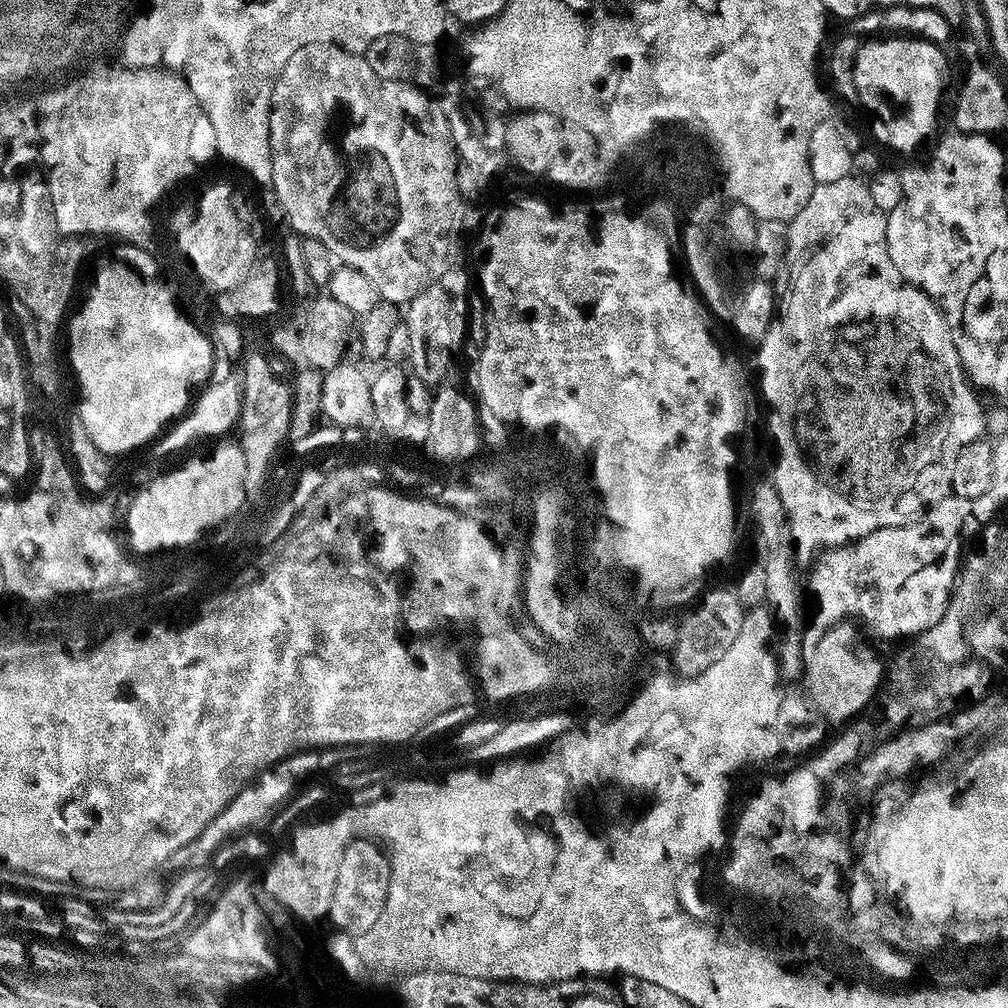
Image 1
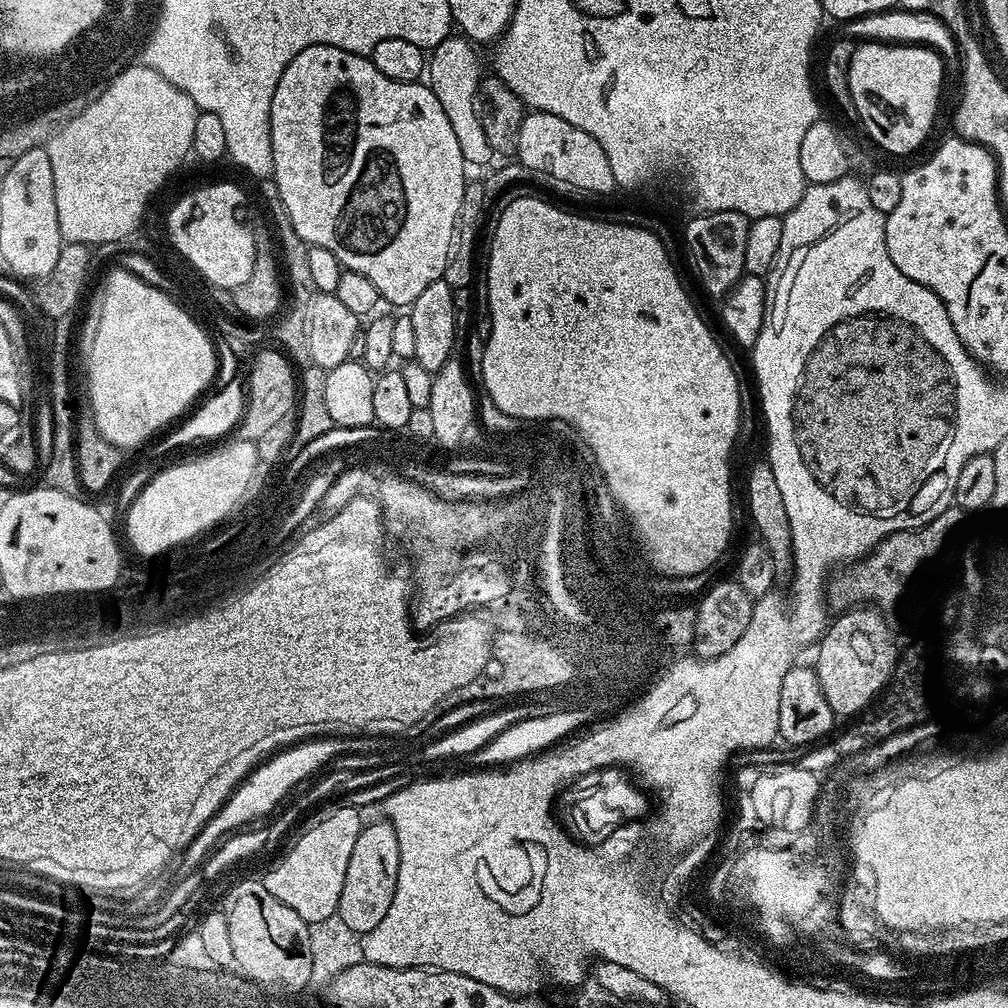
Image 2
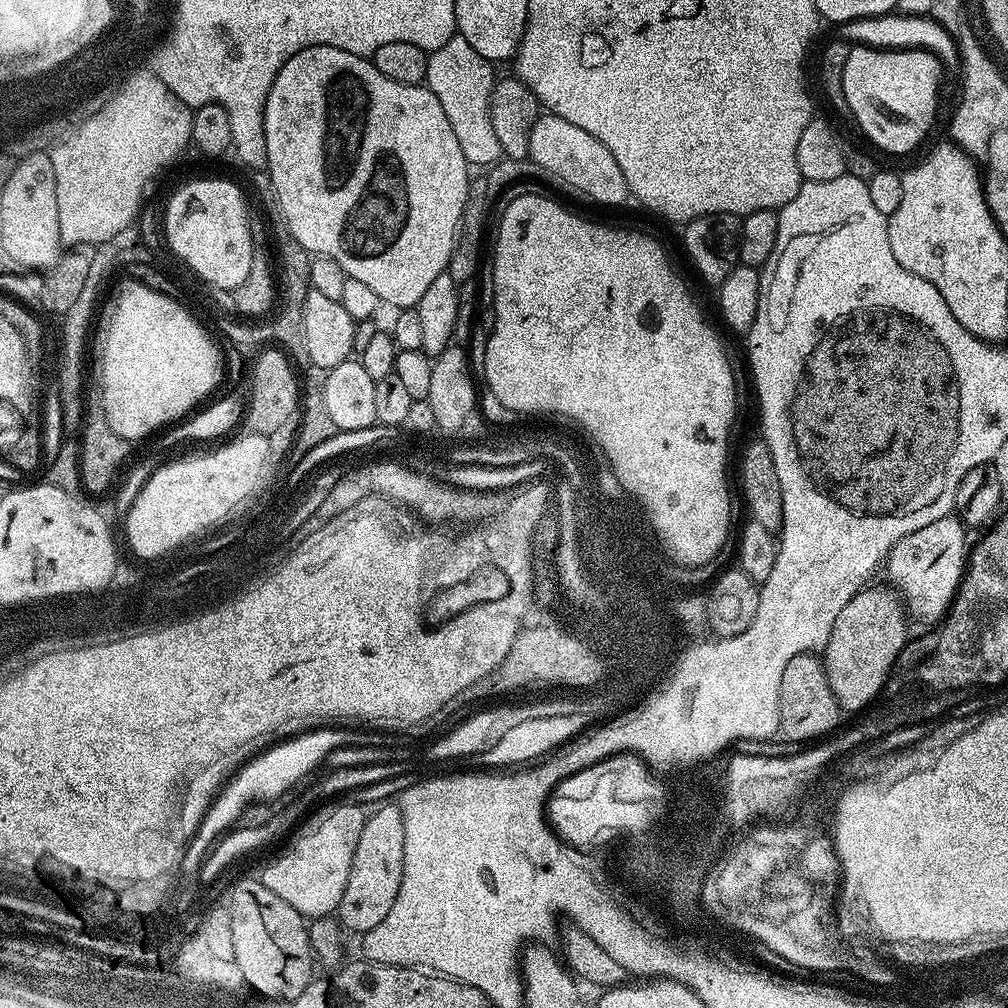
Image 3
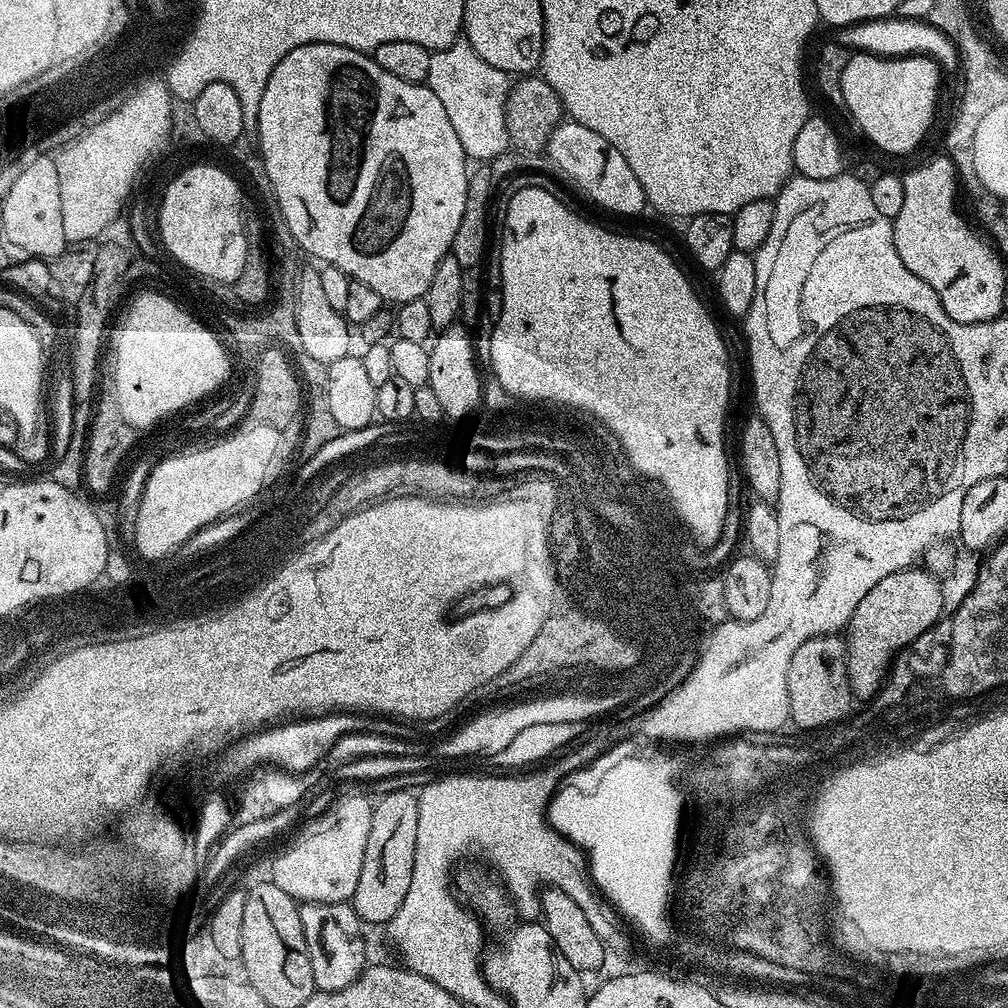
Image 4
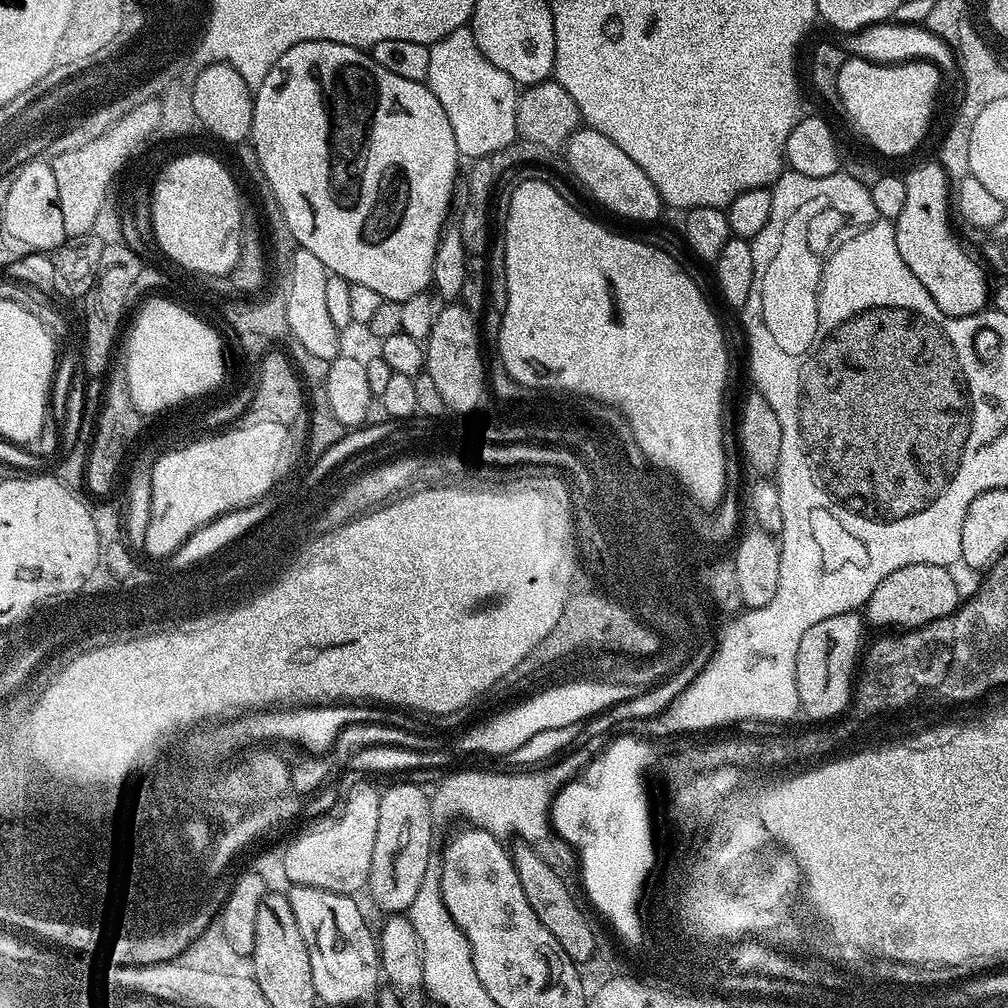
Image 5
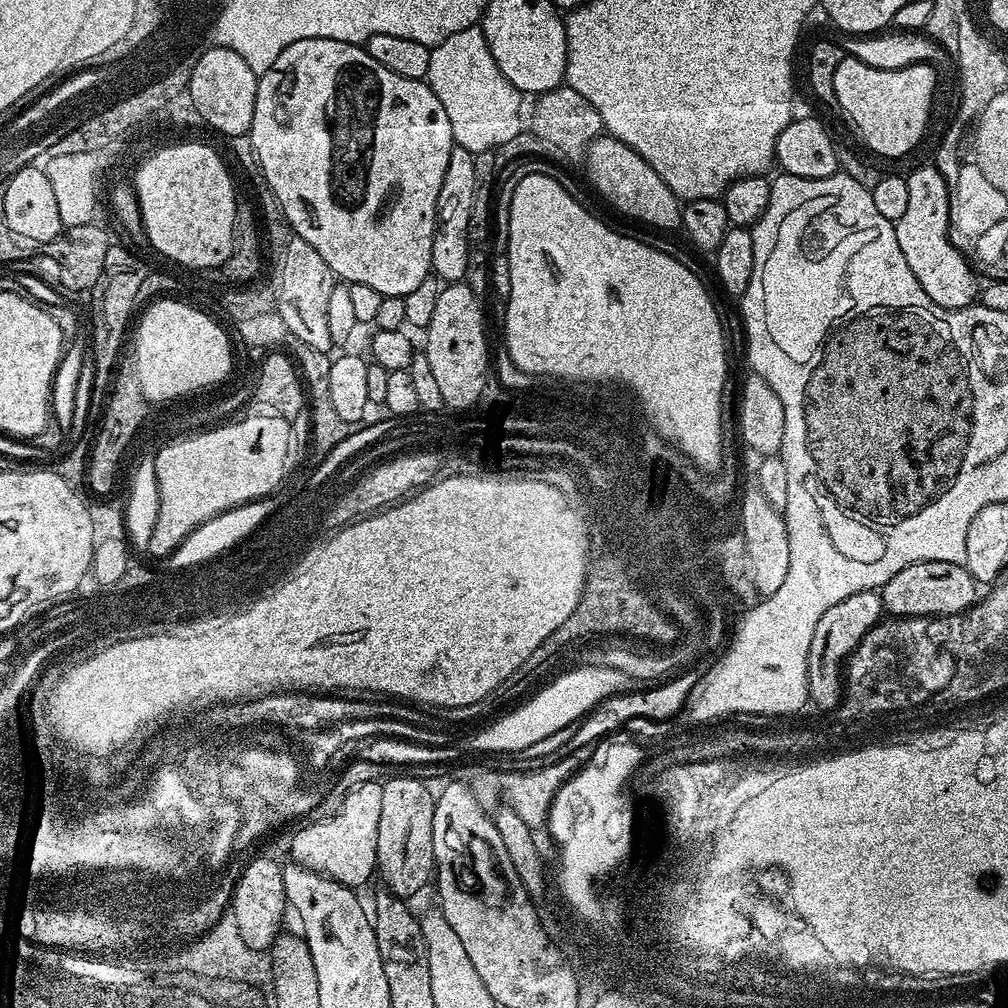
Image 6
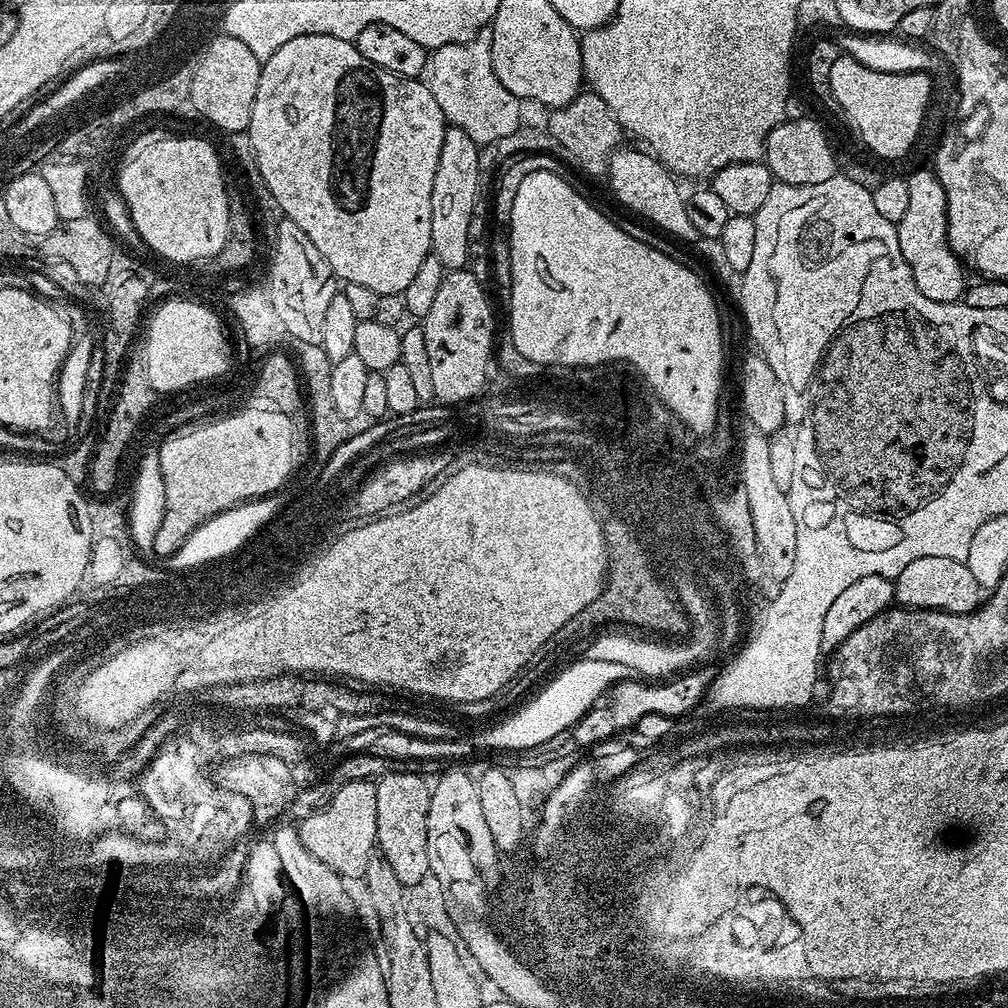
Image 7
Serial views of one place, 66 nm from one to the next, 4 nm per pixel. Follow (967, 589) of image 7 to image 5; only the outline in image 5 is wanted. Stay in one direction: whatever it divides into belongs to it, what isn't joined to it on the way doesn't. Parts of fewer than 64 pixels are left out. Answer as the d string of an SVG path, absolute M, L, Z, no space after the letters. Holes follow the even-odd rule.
M911 564L894 570L894 574L886 574L868 599L867 623L880 628L876 630L911 630L952 615L960 607L962 595L955 578L948 572L951 571L943 564Z

